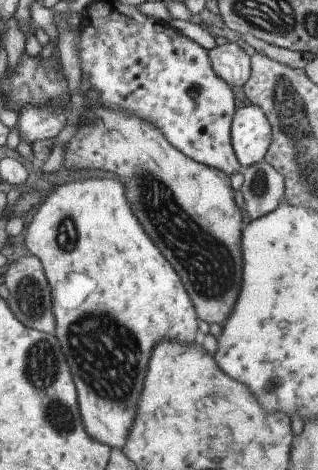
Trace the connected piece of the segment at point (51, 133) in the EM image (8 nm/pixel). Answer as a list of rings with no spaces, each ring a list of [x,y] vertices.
[[[64,105],[20,108],[16,119],[19,140],[25,140],[31,146],[35,140],[53,139],[65,122],[64,110]]]

